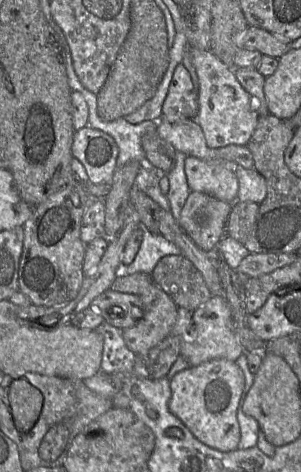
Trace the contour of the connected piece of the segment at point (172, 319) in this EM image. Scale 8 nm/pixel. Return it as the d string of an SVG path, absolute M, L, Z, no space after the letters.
M151 283L140 295L143 316L131 327L122 330L127 348L143 353L170 335L177 318L177 305L158 285Z

